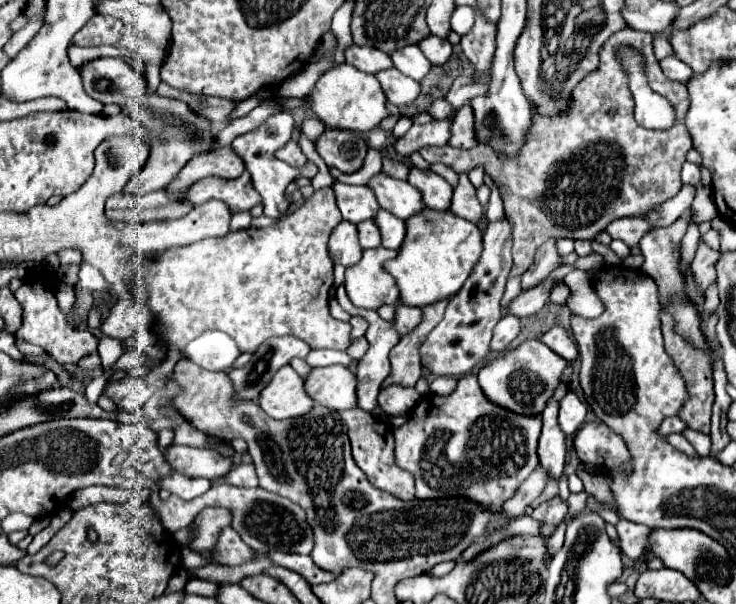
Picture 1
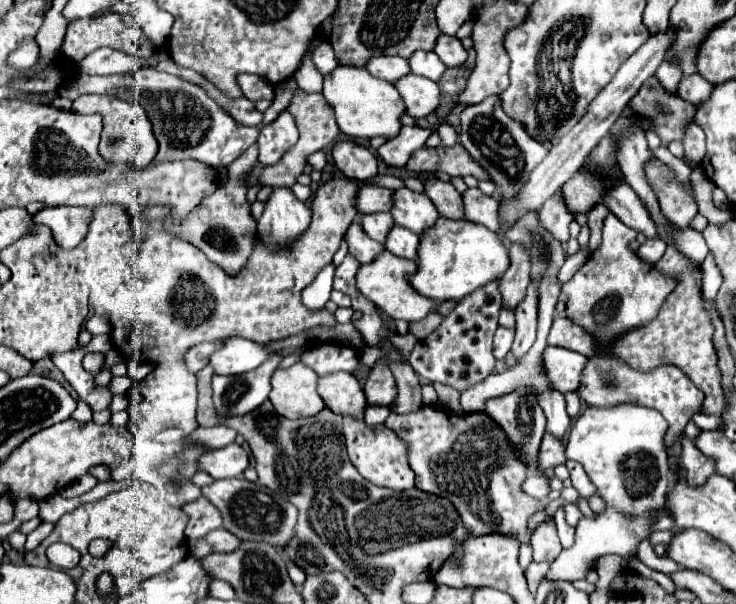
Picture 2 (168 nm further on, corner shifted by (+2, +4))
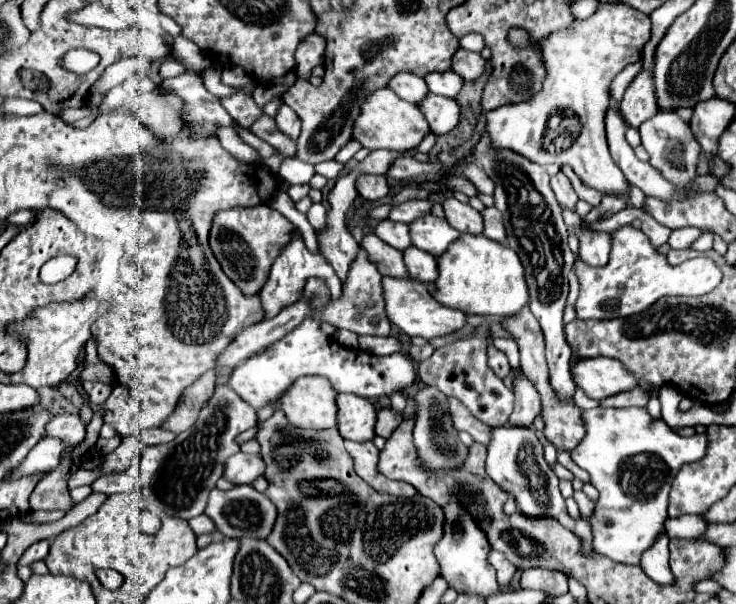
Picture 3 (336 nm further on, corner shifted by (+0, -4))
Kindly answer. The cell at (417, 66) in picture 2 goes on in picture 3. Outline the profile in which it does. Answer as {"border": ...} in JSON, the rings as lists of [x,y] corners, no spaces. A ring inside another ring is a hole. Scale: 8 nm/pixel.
{"border":[[[445,71],[445,73],[429,73],[425,75],[425,81],[429,85],[429,91],[435,95],[451,97],[455,99],[463,87],[463,79],[455,71]]]}

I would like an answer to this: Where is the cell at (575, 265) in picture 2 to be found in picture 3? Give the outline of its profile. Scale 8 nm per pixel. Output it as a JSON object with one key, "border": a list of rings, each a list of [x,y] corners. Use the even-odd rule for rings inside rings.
{"border":[[[581,227],[579,233],[579,257],[587,265],[605,265],[611,251],[611,235],[605,231],[593,231],[589,227]]]}

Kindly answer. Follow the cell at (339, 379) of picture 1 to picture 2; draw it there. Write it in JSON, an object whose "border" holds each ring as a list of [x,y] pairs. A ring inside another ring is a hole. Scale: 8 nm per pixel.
{"border":[[[327,373],[319,377],[319,395],[323,397],[325,407],[331,411],[345,415],[349,413],[351,417],[363,417],[363,409],[367,405],[365,393],[351,373]]]}

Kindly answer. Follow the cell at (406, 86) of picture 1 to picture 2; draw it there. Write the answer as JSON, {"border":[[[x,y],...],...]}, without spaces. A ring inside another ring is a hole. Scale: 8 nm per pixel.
{"border":[[[409,73],[399,81],[393,81],[395,89],[403,97],[405,109],[411,117],[425,117],[439,105],[439,87],[435,81],[423,79],[419,75]]]}

